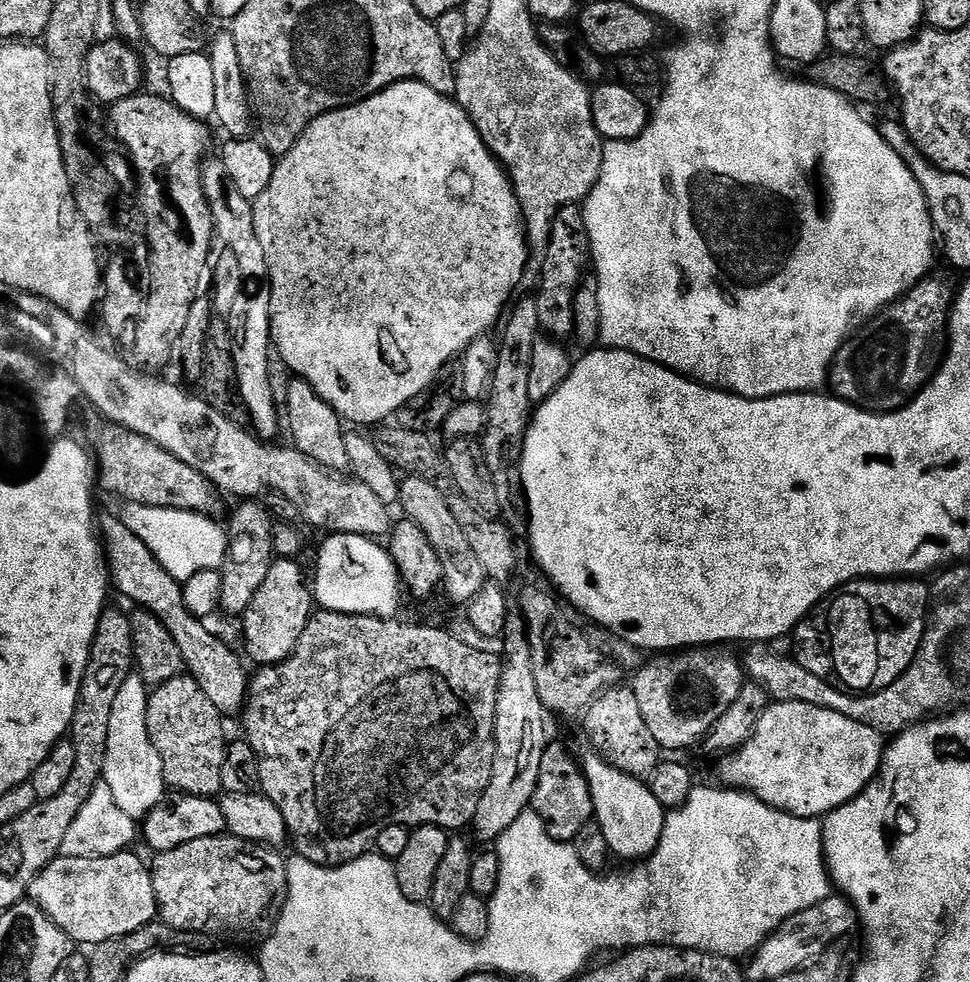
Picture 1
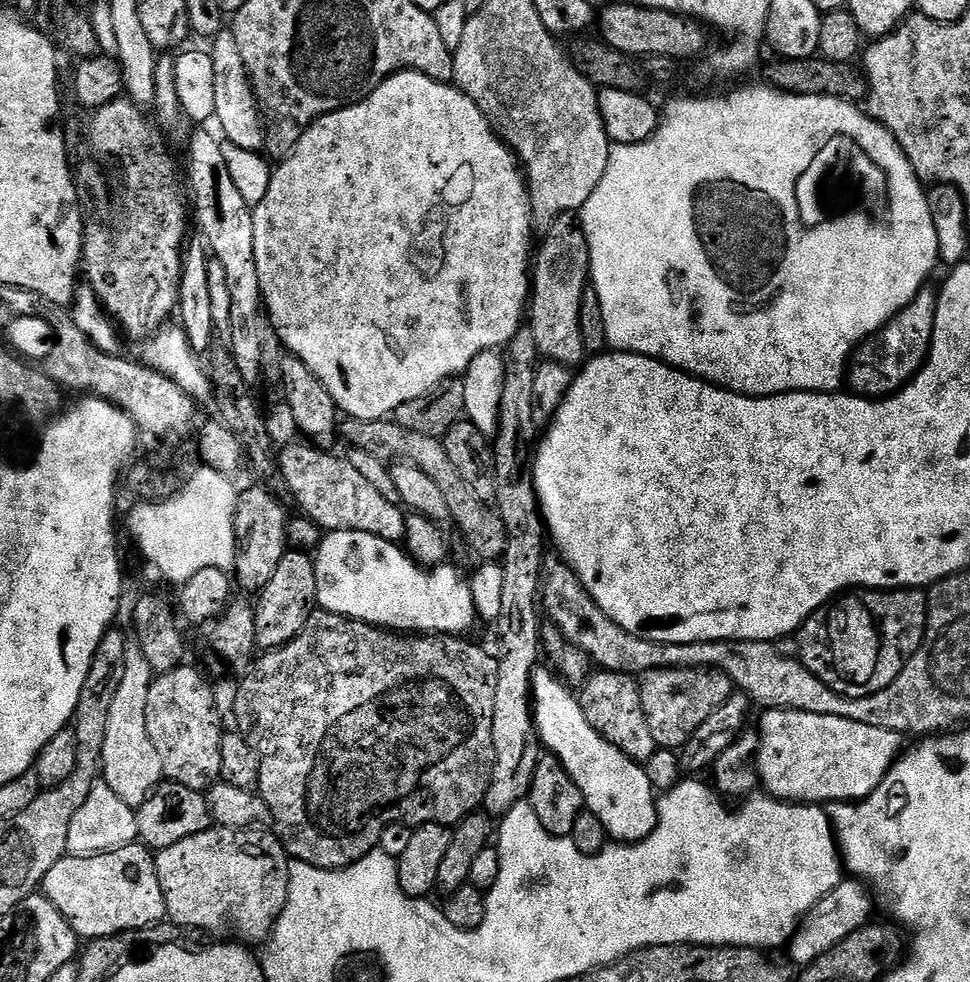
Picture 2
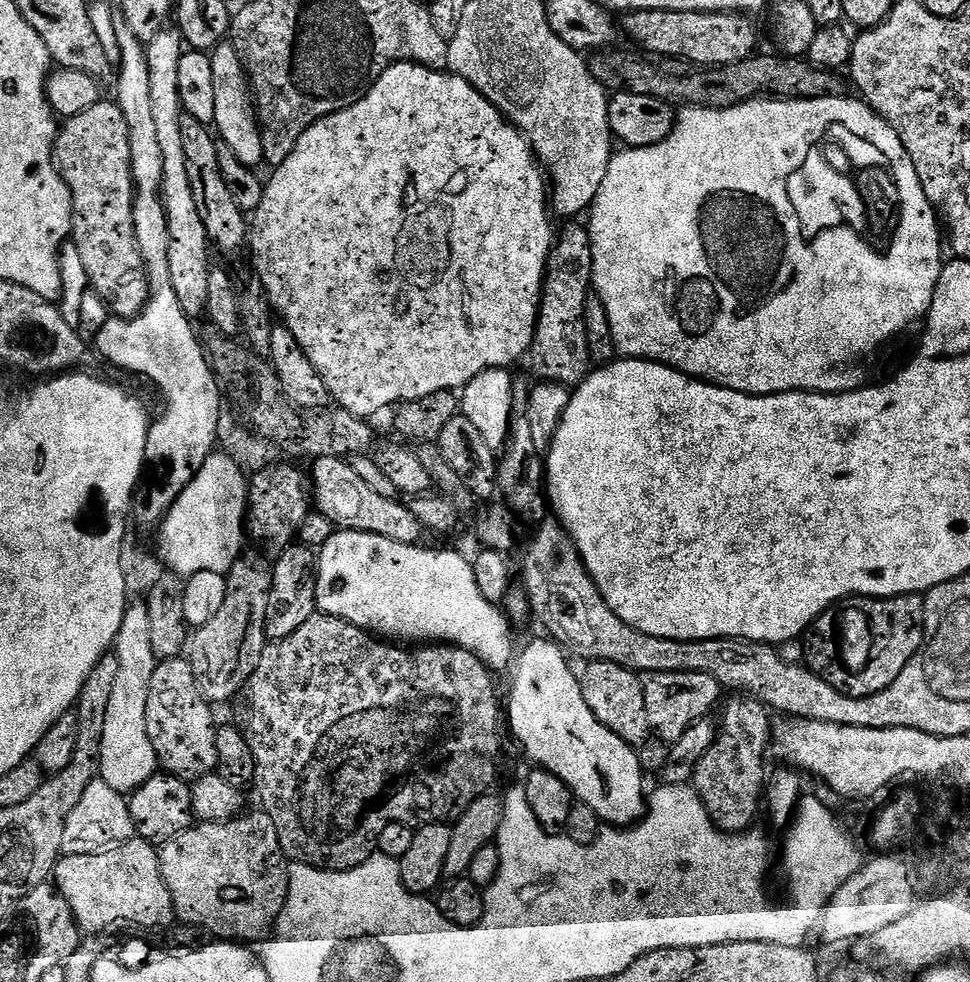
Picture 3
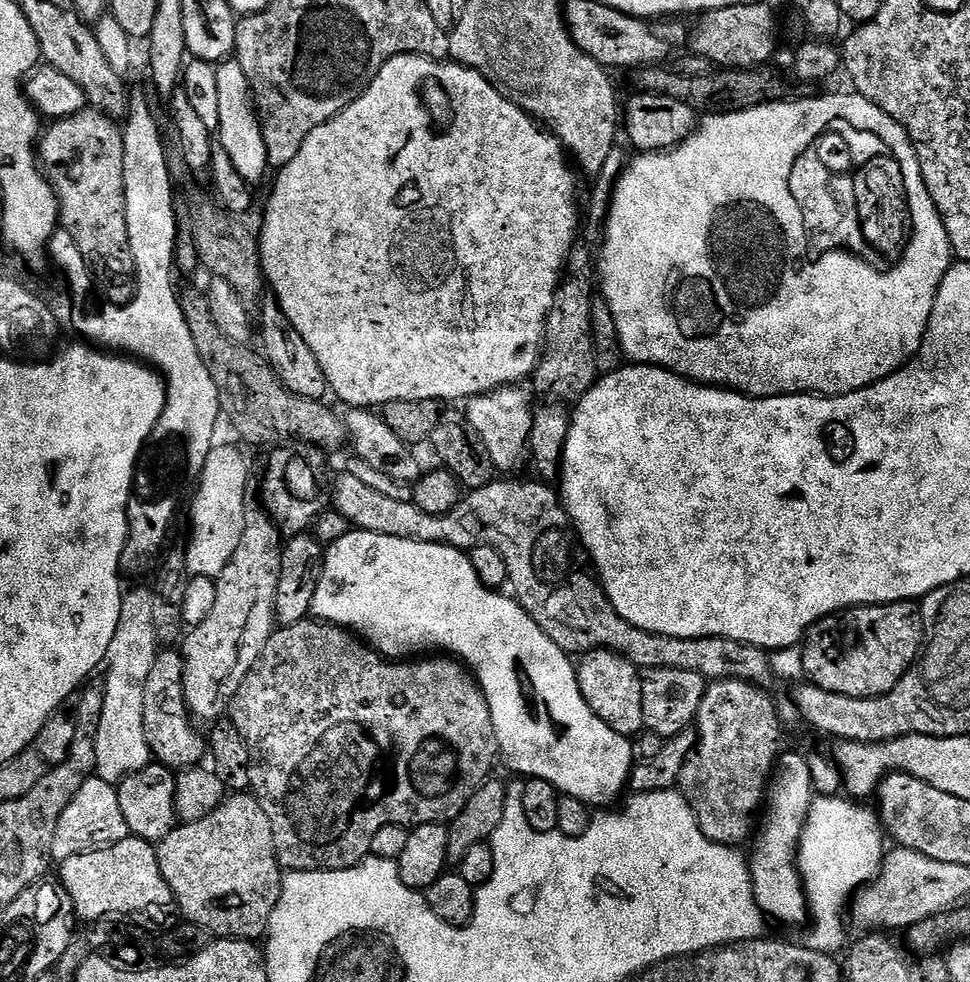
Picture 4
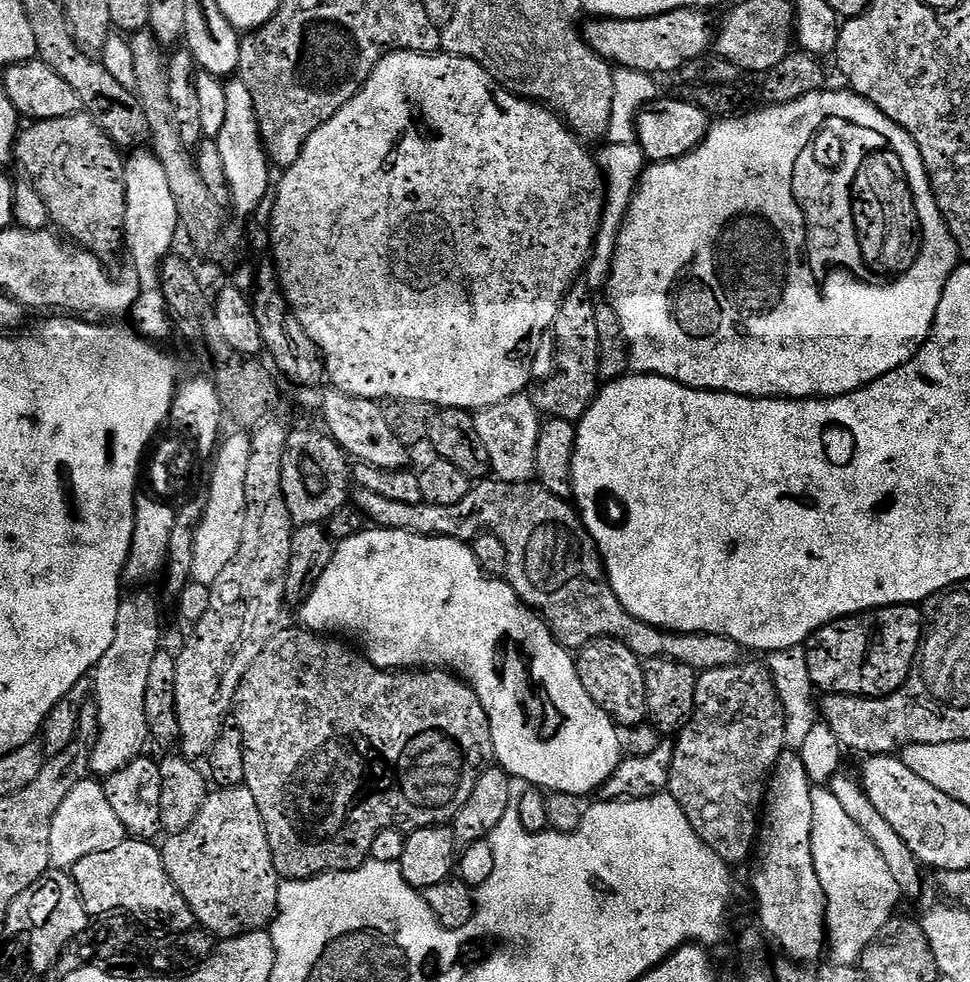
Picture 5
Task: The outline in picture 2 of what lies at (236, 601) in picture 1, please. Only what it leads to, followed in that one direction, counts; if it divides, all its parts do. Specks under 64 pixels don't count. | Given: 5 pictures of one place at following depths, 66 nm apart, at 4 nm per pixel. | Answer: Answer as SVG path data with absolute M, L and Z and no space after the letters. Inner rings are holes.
M261 486L248 488L236 497L236 513L234 514L234 530L238 540L236 567L234 569L235 583L249 588L252 594L259 593L261 588L274 578L274 570L278 570L278 562L282 562L285 552L289 551L286 538L286 526L290 519L285 501L279 500L274 494Z

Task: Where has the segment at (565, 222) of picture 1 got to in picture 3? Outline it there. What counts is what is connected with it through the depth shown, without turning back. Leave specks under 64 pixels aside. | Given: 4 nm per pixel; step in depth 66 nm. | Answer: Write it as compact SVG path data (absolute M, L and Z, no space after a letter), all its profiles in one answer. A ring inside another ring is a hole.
M568 222L564 229L555 233L552 241L552 253L548 255L548 270L544 274L544 293L540 296L540 313L536 316L536 333L532 339L532 372L535 379L549 384L567 384L575 386L588 377L593 367L590 358L590 346L586 342L586 302L593 291L592 282L592 239L587 227L580 222Z

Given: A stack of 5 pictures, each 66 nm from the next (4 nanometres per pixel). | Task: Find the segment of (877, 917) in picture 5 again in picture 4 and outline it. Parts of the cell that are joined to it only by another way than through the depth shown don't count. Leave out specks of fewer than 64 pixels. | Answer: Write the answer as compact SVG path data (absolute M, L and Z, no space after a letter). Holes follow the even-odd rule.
M848 798L813 799L800 839L798 863L804 892L808 895L810 917L806 944L815 952L836 954L840 947L845 947L846 905L859 889L876 879L884 865L886 836L882 831L881 817L875 811L867 812L860 804L863 803Z

